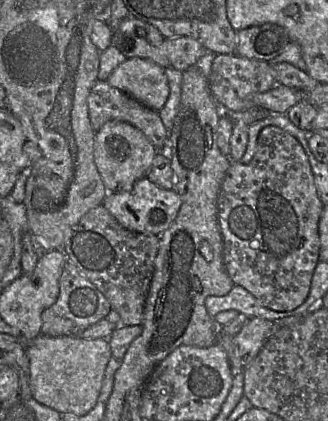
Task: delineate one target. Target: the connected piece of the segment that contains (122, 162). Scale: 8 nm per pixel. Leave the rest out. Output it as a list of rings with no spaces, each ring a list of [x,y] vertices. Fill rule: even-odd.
[[[108,121],[95,132],[94,162],[108,193],[131,191],[135,182],[146,177],[157,149],[133,125],[122,121]]]

